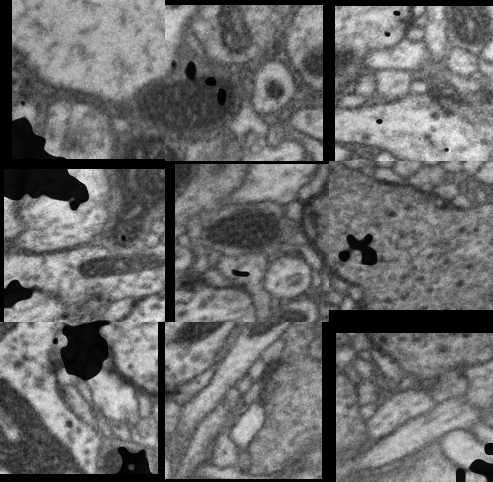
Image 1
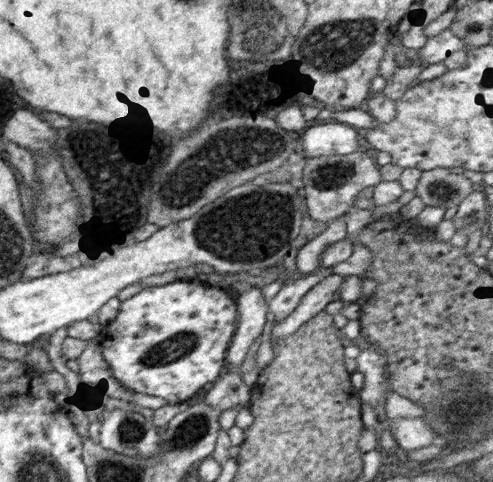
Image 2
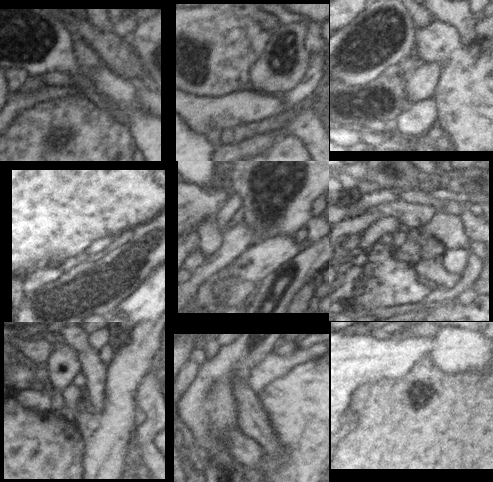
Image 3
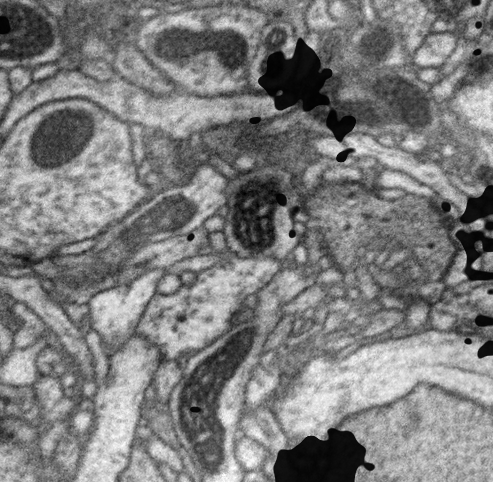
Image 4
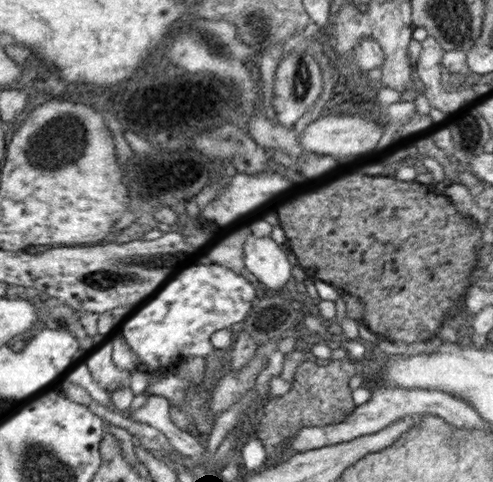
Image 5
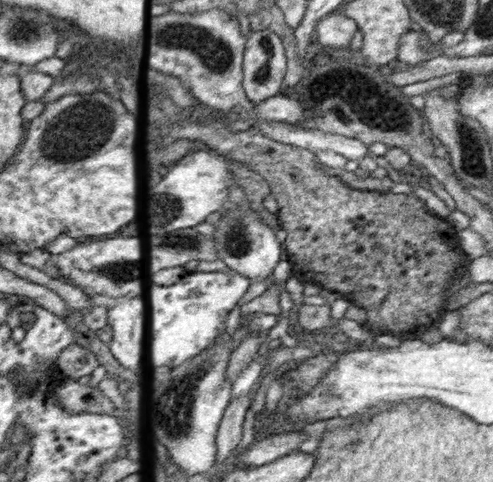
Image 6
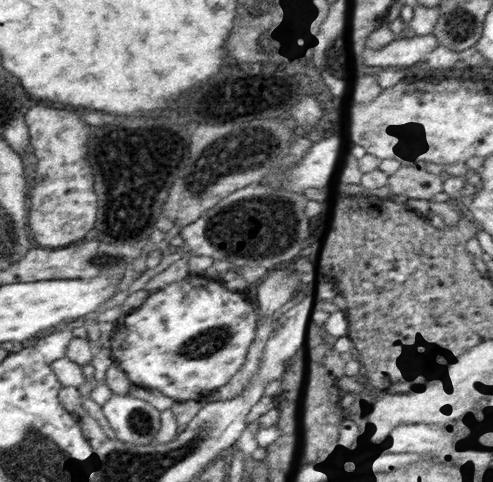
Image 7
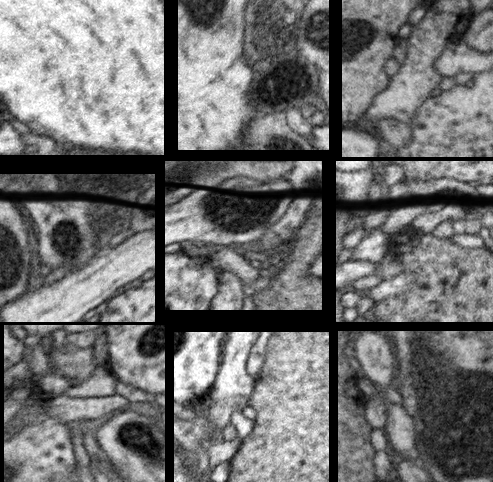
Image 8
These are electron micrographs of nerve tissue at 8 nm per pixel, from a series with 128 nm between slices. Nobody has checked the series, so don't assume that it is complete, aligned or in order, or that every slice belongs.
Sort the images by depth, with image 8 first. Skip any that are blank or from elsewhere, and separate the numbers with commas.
8, 2, 7, 1, 5, 6, 4, 3

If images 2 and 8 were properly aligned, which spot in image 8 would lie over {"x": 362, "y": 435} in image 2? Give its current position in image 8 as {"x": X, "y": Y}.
{"x": 369, "y": 438}

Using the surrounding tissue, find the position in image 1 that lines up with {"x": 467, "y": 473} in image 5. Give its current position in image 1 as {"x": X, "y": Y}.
{"x": 478, "y": 481}

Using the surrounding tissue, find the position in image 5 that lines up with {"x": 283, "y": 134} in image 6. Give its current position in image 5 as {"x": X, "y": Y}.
{"x": 304, "y": 163}

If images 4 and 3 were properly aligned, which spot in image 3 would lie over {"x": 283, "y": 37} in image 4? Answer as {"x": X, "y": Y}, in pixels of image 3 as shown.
{"x": 295, "y": 43}

